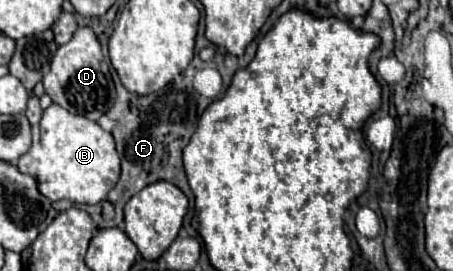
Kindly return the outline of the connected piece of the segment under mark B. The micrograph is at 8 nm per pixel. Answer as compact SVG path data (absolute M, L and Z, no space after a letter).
M52 103L42 121L32 127L32 147L20 157L18 169L32 175L38 191L50 201L68 199L80 205L100 203L120 179L120 157L114 147L114 137L98 123L84 115L72 115L60 105Z

